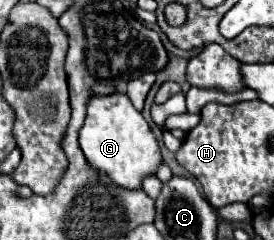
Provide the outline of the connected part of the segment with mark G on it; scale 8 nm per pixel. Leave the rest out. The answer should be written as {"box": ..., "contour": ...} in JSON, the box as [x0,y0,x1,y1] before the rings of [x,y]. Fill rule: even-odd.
{"box":[79,92,163,190],"contour":[[[115,92],[109,96],[93,96],[87,106],[87,118],[79,132],[79,144],[87,158],[87,164],[105,174],[115,186],[125,190],[141,190],[143,180],[159,170],[163,164],[159,144],[145,122],[145,118],[133,108],[127,94]]]}

